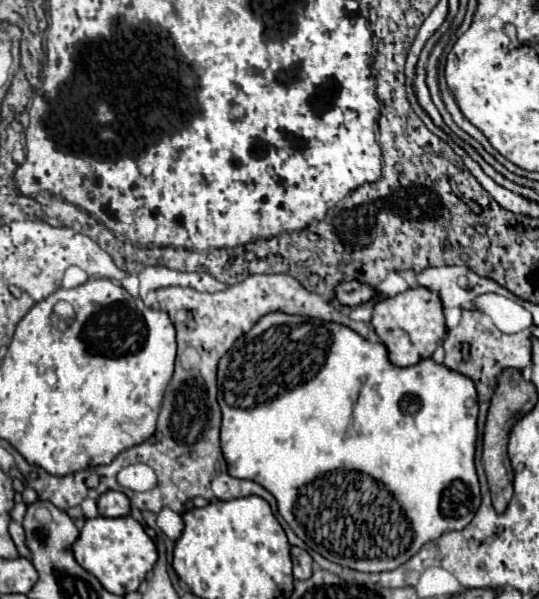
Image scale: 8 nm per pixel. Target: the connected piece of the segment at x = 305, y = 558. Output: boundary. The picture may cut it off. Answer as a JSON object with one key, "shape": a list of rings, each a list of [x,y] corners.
{"shape":[[[291,547],[291,561],[293,561],[293,577],[295,579],[309,579],[313,573],[313,559],[305,549]]]}

